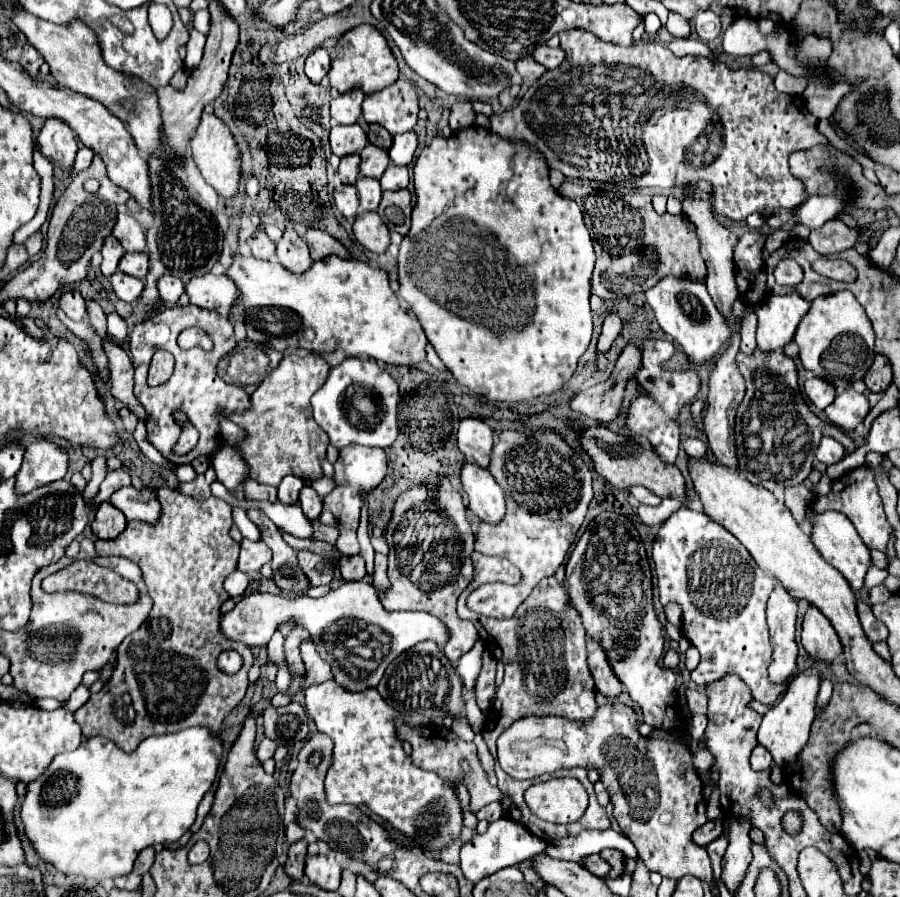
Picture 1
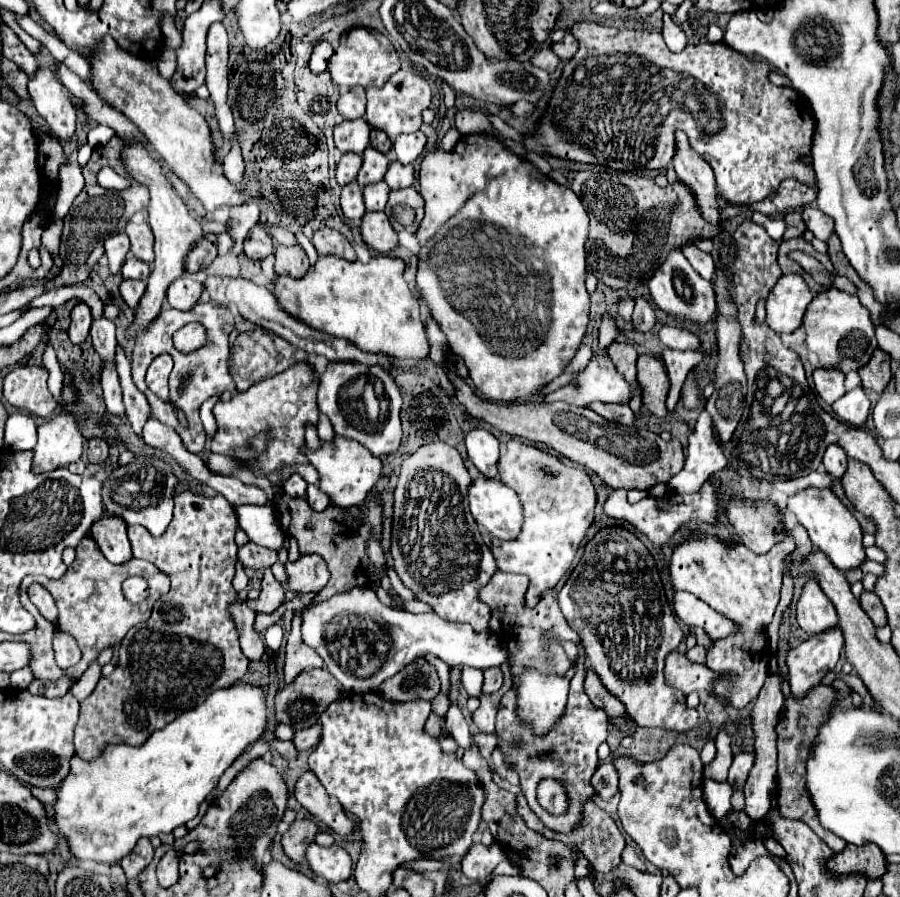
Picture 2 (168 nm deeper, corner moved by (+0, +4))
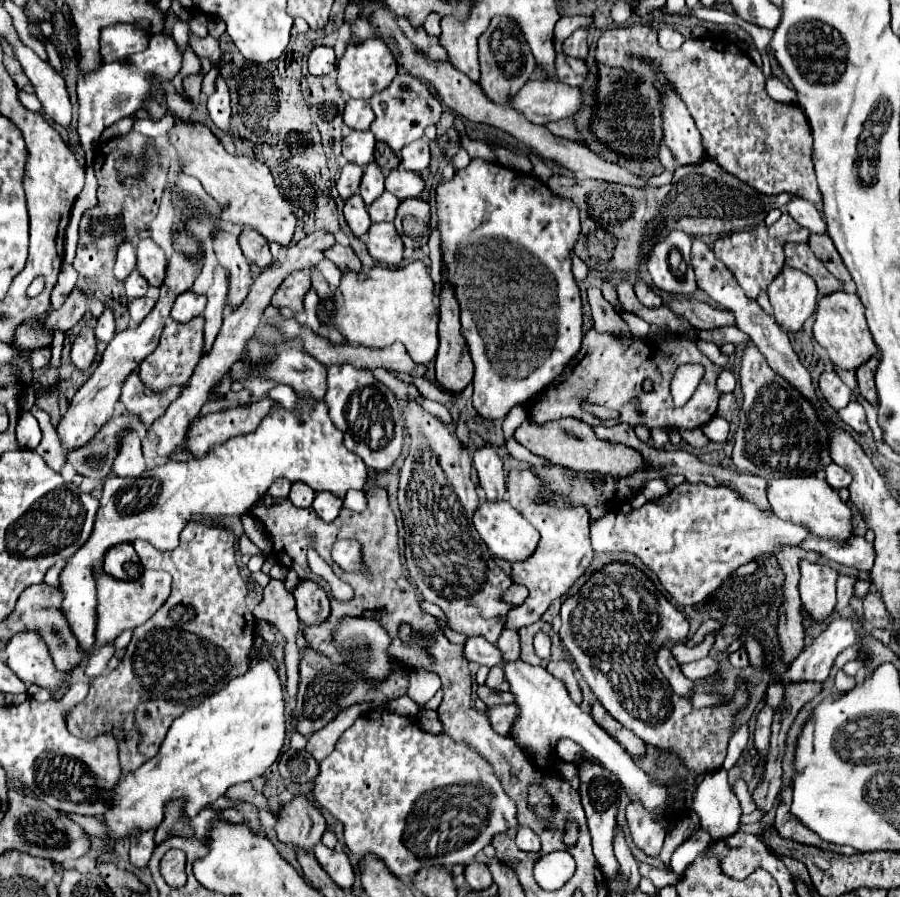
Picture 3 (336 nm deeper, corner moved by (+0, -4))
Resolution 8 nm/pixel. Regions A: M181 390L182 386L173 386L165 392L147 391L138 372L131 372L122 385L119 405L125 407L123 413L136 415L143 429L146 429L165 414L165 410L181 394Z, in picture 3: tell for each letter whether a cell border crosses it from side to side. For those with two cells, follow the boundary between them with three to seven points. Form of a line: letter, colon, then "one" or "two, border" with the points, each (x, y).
A: one

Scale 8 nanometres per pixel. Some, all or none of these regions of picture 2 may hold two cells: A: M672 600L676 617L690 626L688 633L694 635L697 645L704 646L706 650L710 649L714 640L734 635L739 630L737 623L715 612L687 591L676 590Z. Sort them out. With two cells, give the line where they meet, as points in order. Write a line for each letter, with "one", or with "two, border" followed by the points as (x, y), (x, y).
A: two, border (690, 626), (694, 624), (699, 626), (713, 640)

